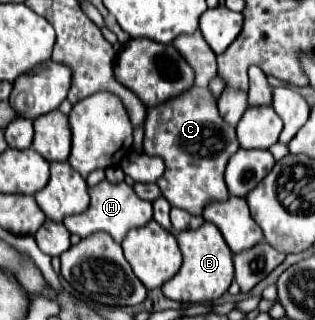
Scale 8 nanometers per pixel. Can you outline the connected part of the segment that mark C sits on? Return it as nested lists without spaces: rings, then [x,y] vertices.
[[[194,86],[176,98],[148,108],[144,124],[144,152],[160,156],[166,162],[160,190],[170,206],[200,216],[210,202],[224,202],[228,198],[224,168],[238,148],[236,132],[220,118],[216,100],[208,88]]]

